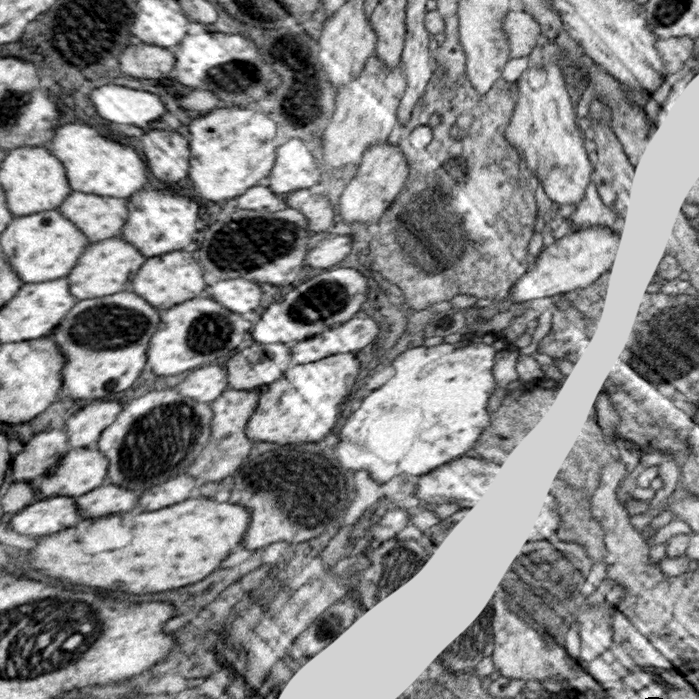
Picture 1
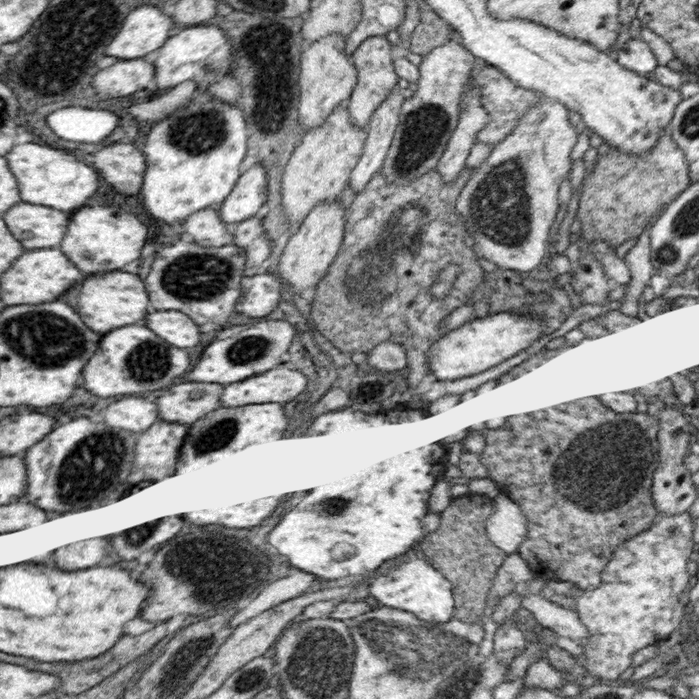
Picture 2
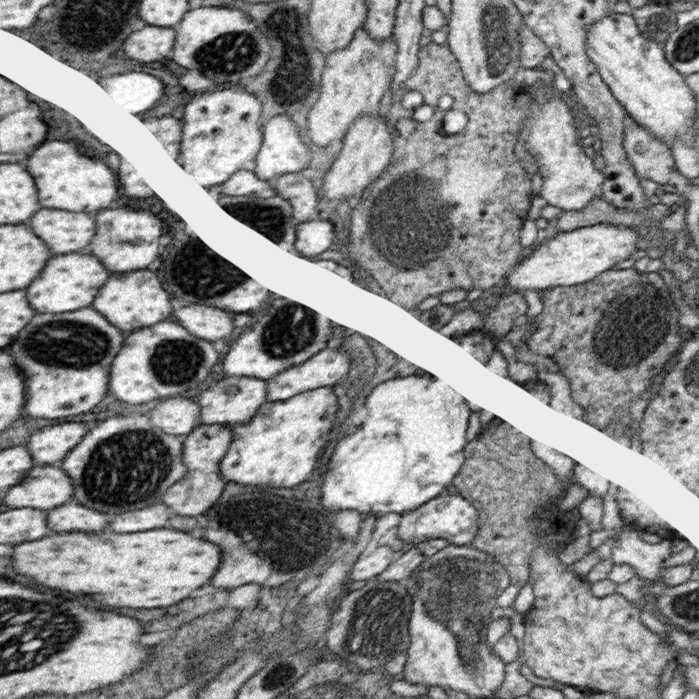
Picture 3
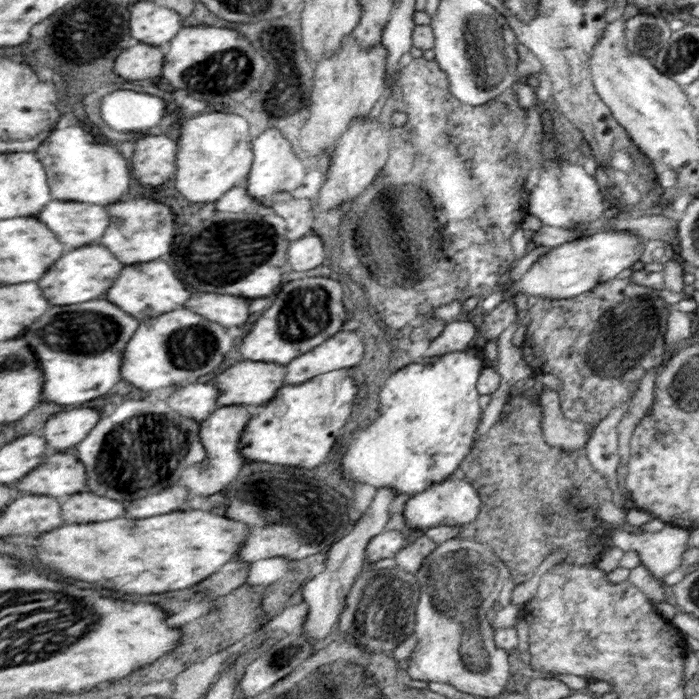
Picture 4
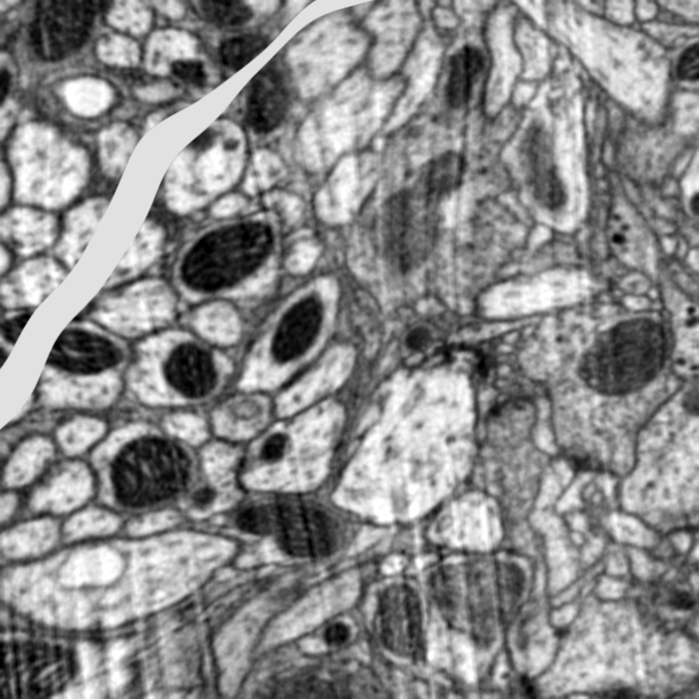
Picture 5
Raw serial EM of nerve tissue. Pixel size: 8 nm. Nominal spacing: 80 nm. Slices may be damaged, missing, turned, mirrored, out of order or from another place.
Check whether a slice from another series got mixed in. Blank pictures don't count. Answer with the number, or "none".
none

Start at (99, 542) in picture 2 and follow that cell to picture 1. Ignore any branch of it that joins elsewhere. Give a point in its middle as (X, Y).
(179, 490)

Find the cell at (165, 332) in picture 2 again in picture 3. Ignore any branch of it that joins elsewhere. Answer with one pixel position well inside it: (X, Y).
(211, 324)

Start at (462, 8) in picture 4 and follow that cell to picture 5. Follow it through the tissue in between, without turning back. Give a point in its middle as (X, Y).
(507, 62)

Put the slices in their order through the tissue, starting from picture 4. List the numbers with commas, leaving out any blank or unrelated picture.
4, 3, 1, 5, 2

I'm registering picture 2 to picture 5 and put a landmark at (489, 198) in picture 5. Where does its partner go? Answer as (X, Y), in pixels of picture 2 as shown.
(450, 240)

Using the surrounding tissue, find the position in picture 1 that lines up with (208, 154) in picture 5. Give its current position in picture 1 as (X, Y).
(234, 142)

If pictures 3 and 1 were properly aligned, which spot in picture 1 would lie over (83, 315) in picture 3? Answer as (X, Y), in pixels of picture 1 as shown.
(126, 299)

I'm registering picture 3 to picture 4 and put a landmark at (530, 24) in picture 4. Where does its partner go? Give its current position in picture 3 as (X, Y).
(539, 11)

